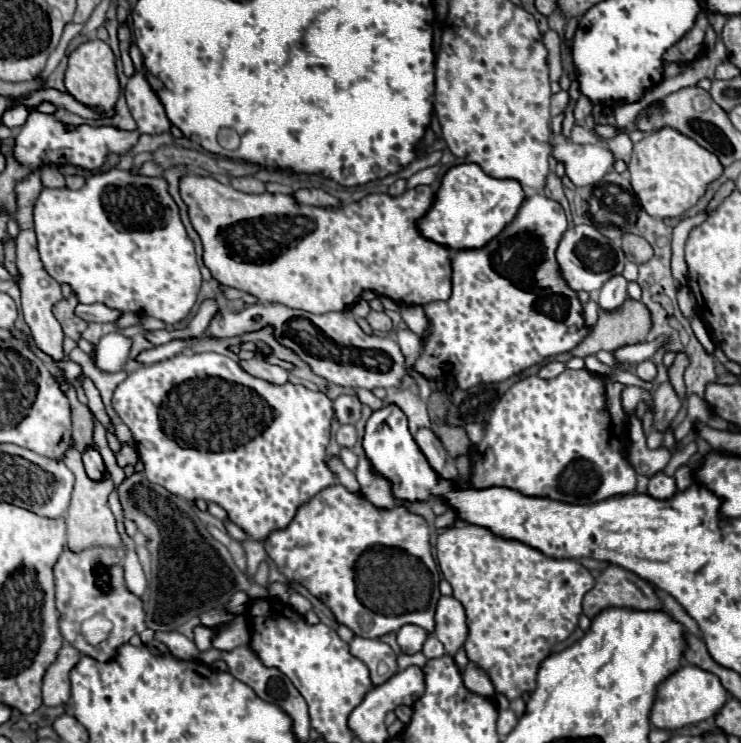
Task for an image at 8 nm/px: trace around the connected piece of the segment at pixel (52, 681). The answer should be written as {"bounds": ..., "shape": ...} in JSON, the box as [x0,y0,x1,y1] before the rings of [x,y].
{"bounds":[42,644,82,706],"shape":[[[64,644],[56,662],[46,670],[42,682],[42,696],[46,706],[64,706],[70,702],[70,670],[80,662],[82,654],[70,644]]]}

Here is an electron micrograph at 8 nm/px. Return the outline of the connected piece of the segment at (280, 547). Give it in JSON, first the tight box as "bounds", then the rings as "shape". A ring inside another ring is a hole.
{"bounds":[264,484,442,638],"shape":[[[334,484],[302,504],[286,528],[270,532],[264,546],[286,580],[308,588],[308,592],[320,598],[334,612],[336,620],[348,626],[356,636],[380,638],[406,624],[416,624],[428,634],[434,634],[436,602],[442,596],[438,590],[440,574],[430,552],[428,524],[408,508],[376,508],[366,496],[346,490],[342,484]]]}

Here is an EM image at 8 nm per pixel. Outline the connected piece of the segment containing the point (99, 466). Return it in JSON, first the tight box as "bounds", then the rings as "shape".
{"bounds":[82,448,104,480],"shape":[[[86,448],[86,452],[82,454],[82,460],[84,460],[84,466],[86,466],[86,472],[92,480],[100,480],[102,474],[104,474],[104,462],[102,462],[102,456],[96,448]]]}

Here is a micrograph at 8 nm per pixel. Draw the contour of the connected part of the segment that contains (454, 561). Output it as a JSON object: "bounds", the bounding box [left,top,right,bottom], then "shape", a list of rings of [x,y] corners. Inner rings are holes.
{"bounds":[438,526,594,700],"shape":[[[484,526],[450,528],[438,536],[438,566],[454,590],[454,598],[466,608],[468,638],[464,642],[468,658],[488,672],[494,690],[508,700],[536,688],[538,664],[550,654],[556,642],[566,640],[578,626],[582,598],[594,586],[594,576],[576,560],[552,558],[540,550],[512,538],[502,538]]]}

